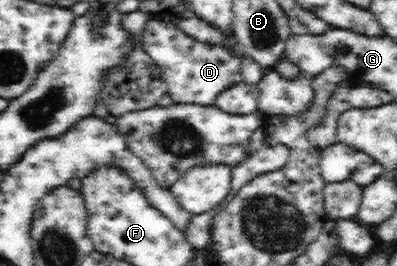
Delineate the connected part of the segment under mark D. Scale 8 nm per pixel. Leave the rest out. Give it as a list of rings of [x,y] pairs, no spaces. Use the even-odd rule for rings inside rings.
[[[149,19],[143,31],[143,48],[161,70],[174,103],[212,106],[222,91],[243,81],[242,61],[237,55],[214,43],[195,39],[172,22]]]

